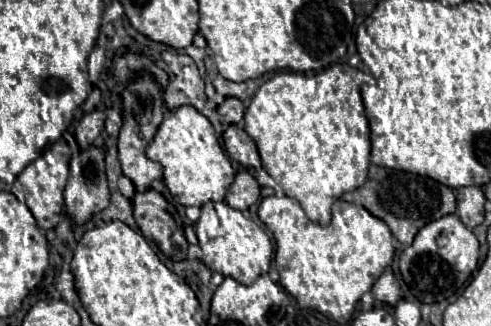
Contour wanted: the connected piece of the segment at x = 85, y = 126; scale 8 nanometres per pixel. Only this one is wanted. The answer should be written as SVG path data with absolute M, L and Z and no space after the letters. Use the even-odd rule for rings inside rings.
M95 109L81 118L81 122L75 128L75 138L81 148L87 148L97 140L97 136L103 130L105 118L105 114L99 109Z

